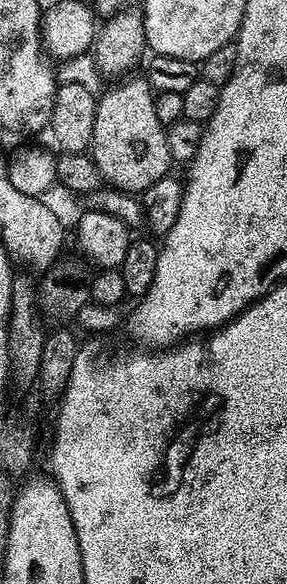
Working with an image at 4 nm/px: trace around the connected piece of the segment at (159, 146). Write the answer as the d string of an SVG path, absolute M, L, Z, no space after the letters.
M123 78L116 88L98 97L89 155L110 187L141 194L168 175L173 161L167 145L167 128L157 118L156 93L146 78Z

